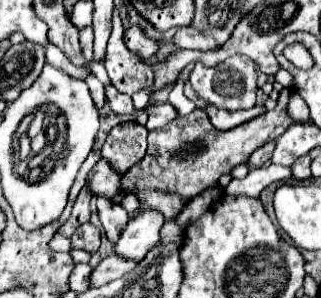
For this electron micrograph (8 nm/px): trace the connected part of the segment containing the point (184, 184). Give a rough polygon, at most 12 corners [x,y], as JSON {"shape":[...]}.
{"shape":[[288,90],[232,130],[196,108],[148,134],[122,188],[190,200],[292,118]]}

